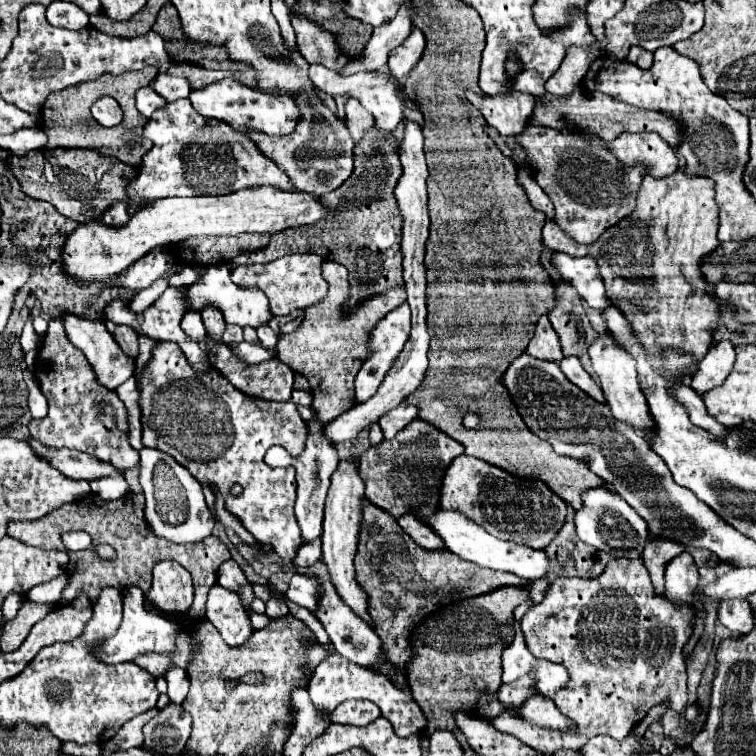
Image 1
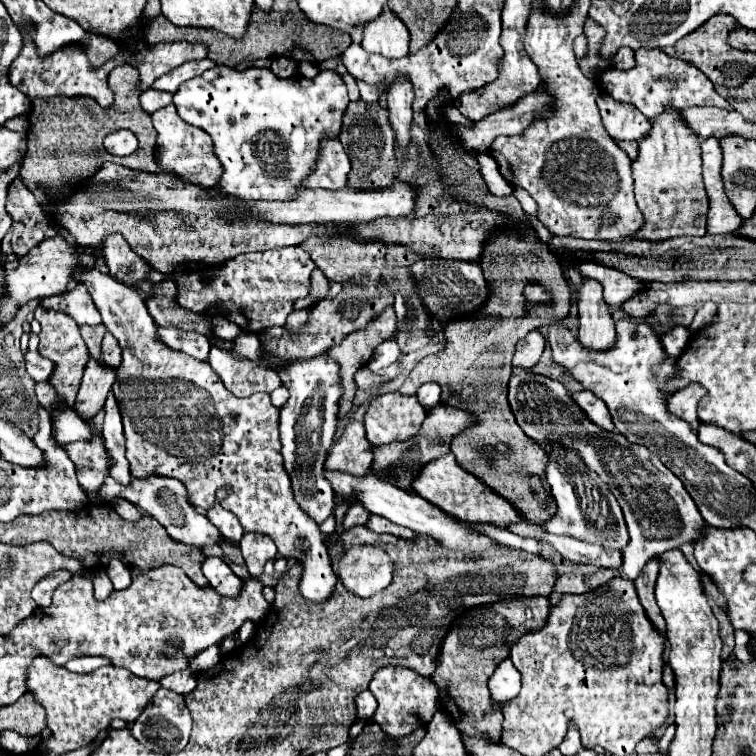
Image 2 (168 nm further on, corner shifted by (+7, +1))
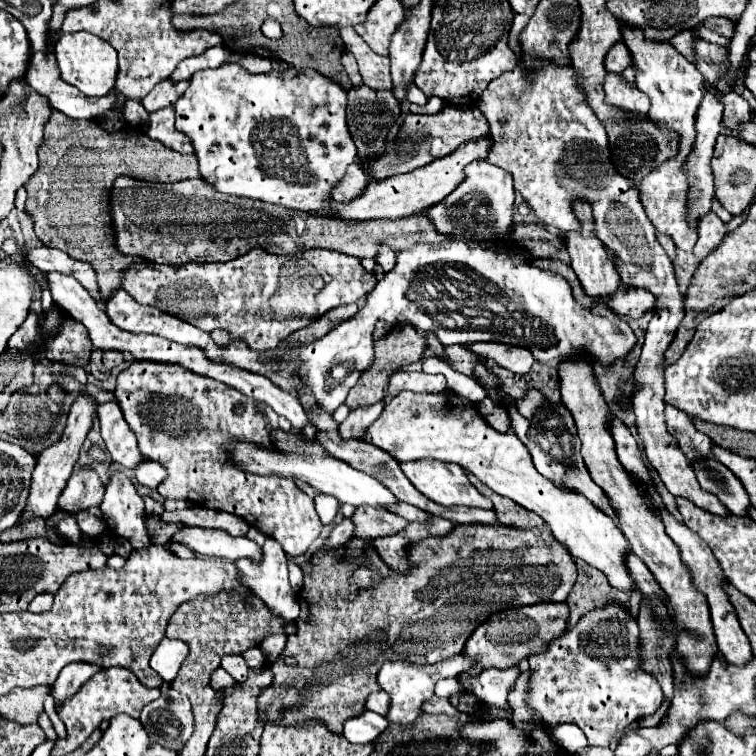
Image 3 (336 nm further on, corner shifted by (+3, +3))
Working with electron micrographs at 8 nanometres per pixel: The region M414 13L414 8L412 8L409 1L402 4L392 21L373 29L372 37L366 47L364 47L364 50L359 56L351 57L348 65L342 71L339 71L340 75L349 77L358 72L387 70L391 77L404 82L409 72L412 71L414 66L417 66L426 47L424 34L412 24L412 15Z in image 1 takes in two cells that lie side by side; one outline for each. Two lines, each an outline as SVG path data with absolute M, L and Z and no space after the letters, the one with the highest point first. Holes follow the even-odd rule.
M409 1L399 7L395 18L388 23L373 29L364 50L357 57L351 57L348 65L342 71L341 76L349 77L364 71L386 71L388 55L391 55L398 45L411 34L412 15L414 8Z
M416 26L411 27L411 34L403 40L402 45L398 45L391 55L388 55L387 72L391 77L404 82L409 72L422 56L426 47L424 34Z

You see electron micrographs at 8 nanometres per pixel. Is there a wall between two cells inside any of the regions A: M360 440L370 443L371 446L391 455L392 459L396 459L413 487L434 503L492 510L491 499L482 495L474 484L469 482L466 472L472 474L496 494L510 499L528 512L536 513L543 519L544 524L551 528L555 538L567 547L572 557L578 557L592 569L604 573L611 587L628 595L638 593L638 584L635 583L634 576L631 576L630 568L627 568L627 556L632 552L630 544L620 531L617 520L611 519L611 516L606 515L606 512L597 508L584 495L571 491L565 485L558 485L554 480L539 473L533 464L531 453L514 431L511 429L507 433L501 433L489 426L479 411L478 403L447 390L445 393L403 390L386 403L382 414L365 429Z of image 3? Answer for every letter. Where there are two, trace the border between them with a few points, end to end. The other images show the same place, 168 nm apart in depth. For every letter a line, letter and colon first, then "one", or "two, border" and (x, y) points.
A: two, border (400, 464), (407, 460), (430, 457), (437, 460), (455, 462), (465, 472)

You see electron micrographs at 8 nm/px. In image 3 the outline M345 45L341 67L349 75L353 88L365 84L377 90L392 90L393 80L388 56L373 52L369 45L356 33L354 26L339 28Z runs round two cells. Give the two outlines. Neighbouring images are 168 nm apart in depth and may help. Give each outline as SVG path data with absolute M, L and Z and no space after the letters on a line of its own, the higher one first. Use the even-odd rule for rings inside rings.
M354 26L339 28L345 50L350 51L357 60L358 69L366 87L377 90L392 90L393 80L388 56L373 52L369 45L356 33Z
M350 51L342 52L341 58L342 64L341 67L344 68L344 71L349 75L349 79L353 84L353 88L361 86L363 84L362 76L360 75L357 60L355 60L355 56Z

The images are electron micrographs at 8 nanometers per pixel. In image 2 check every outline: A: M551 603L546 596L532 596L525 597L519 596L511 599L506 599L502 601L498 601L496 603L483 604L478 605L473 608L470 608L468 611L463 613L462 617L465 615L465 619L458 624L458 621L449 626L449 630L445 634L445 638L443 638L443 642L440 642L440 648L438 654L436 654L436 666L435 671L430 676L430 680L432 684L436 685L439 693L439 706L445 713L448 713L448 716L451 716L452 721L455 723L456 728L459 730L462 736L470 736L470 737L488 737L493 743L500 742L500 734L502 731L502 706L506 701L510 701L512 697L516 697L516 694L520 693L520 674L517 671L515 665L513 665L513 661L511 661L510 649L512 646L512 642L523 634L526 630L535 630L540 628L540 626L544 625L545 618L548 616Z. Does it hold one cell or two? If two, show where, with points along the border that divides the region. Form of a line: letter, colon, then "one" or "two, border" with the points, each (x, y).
A: two, border (508, 657), (504, 657), (494, 667), (487, 681), (491, 699), (501, 708)

